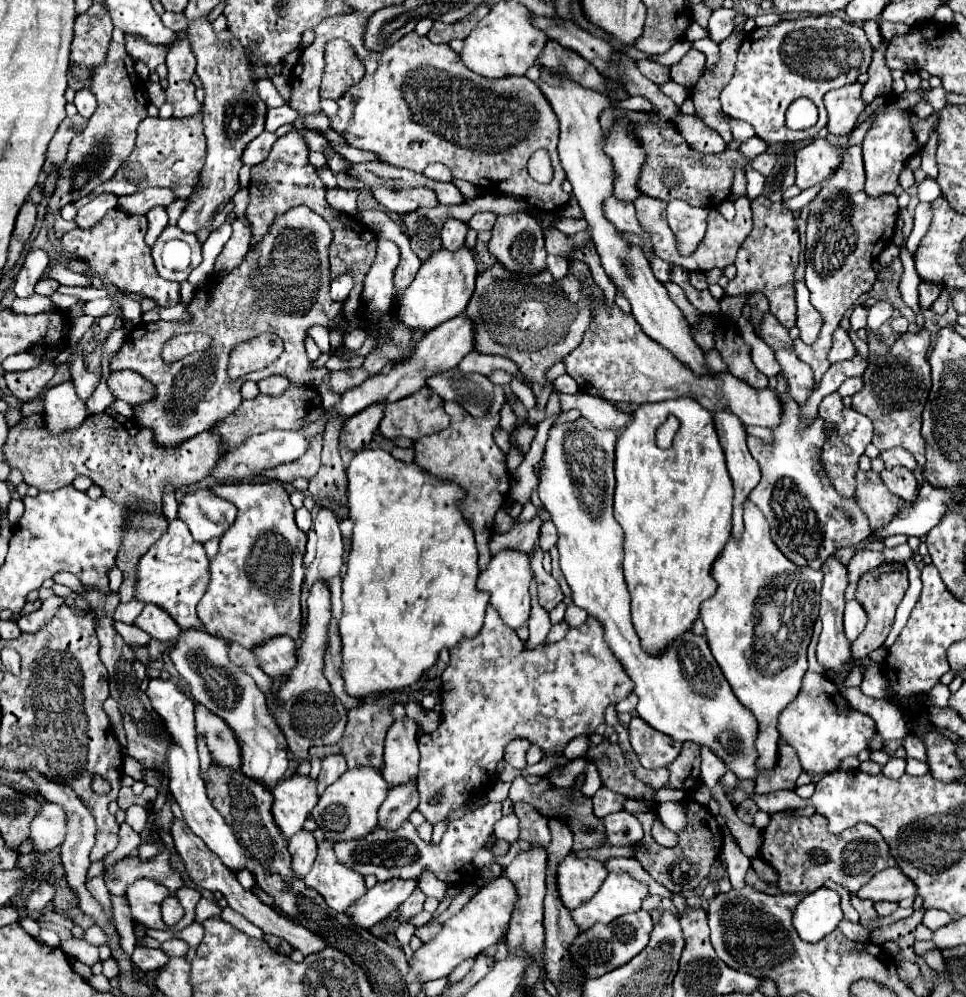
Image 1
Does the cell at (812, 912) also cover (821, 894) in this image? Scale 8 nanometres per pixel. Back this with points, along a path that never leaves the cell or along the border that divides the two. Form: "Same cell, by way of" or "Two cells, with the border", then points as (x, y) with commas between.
Same cell, by way of (821, 903)

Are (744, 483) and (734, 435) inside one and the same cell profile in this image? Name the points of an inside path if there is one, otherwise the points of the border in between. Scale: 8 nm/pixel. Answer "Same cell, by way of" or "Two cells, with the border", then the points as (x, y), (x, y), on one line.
Same cell, by way of (734, 460)

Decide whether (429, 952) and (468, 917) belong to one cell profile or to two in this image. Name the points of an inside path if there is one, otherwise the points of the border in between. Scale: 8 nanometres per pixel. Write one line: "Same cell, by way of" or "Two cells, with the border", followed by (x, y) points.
Same cell, by way of (452, 938)

